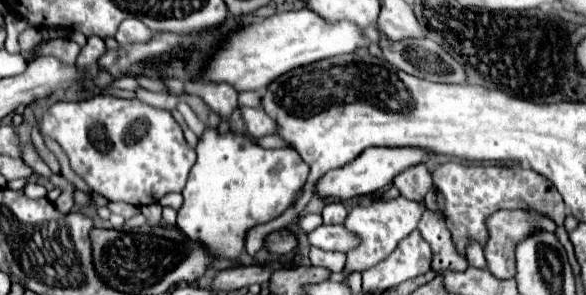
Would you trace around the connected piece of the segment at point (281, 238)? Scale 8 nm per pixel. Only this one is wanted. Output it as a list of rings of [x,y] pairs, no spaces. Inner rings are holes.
[[[275,231],[275,233],[271,233],[271,235],[265,237],[265,247],[271,253],[277,253],[277,255],[283,255],[283,253],[293,251],[295,245],[297,245],[295,235],[291,235],[287,231]]]

